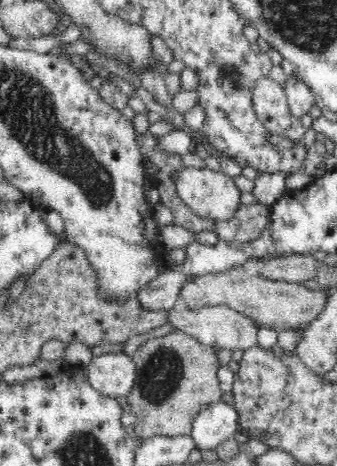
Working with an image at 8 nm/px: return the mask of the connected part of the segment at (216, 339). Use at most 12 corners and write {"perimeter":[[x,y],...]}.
{"perimeter":[[225,304],[169,312],[169,324],[217,350],[257,344],[261,327]]}

